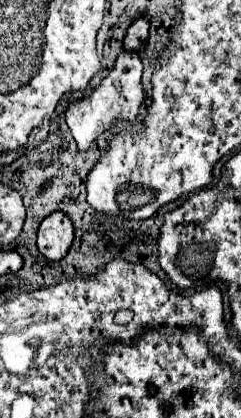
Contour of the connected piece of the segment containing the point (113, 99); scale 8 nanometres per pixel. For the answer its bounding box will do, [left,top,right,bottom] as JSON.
[67,49,145,151]

